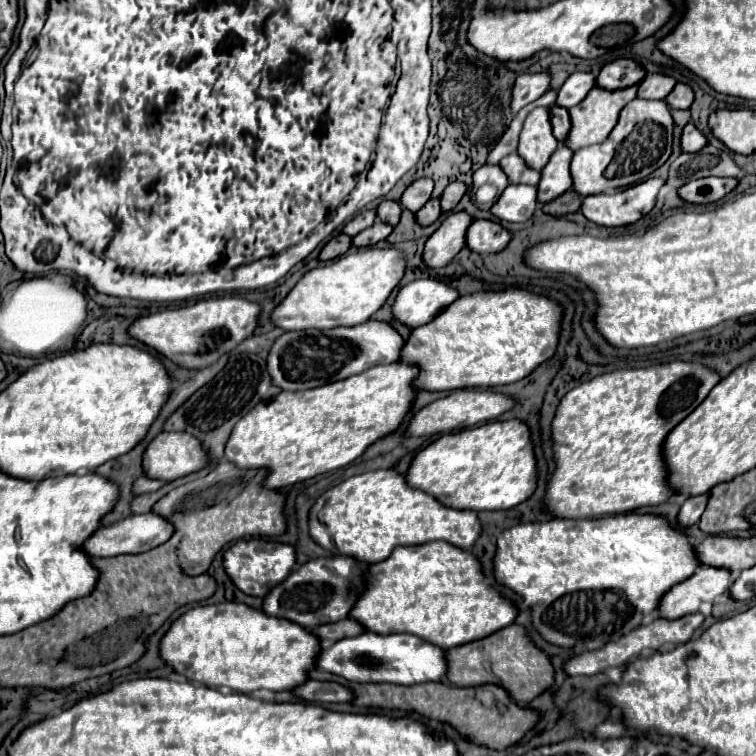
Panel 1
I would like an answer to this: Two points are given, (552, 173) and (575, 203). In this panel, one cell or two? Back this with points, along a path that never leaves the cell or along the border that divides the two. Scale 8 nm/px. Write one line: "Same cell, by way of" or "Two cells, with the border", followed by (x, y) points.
Two cells, with the border (541, 207), (544, 206), (546, 203), (553, 201), (554, 199), (556, 199), (556, 197), (563, 195), (566, 191), (569, 191), (572, 188)

